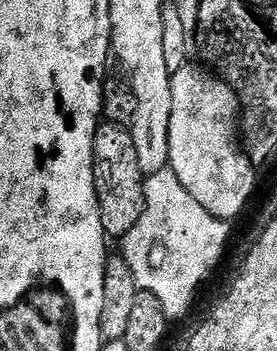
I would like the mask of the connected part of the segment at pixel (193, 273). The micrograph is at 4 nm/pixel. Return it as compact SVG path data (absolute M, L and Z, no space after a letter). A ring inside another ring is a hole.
M169 166L144 182L144 209L134 230L122 238L122 255L134 274L141 292L154 294L169 322L180 320L188 312L200 283L220 264L228 244L229 221L219 220L202 206L178 182L178 174Z

